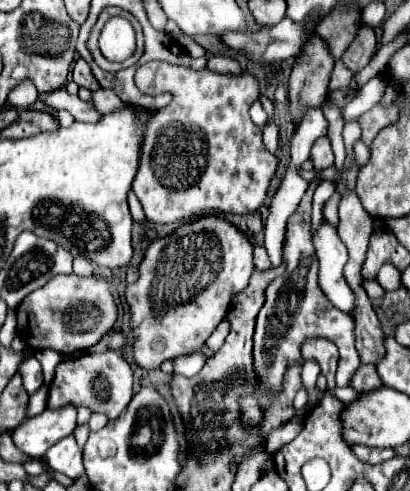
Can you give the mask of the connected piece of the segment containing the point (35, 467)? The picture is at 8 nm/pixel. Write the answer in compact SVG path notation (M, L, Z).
M29 459L29 461L23 463L23 467L25 467L25 471L27 471L29 475L41 475L41 473L45 473L47 463L45 463L43 459Z

